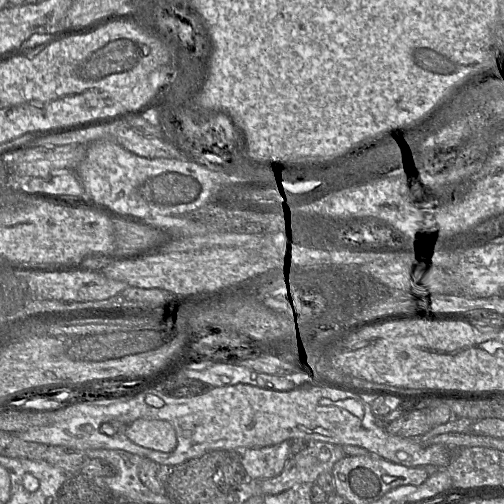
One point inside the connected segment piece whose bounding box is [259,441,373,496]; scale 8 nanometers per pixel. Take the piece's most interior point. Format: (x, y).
(304, 467)

